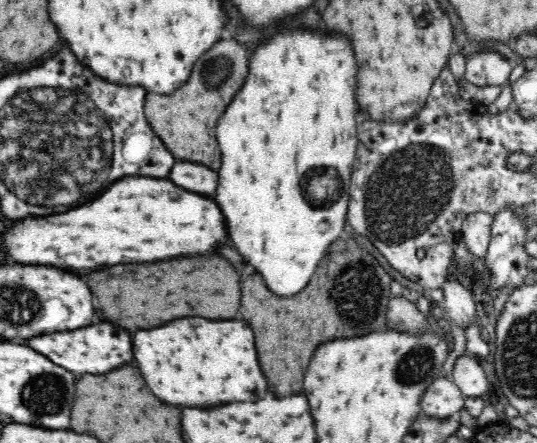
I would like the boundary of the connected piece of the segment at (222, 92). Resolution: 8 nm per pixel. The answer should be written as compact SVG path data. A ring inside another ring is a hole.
M220 39L218 43L214 43L212 49L207 49L206 53L200 57L200 61L192 69L190 79L184 83L182 89L174 91L168 97L146 92L143 107L146 119L150 127L158 133L158 137L164 141L166 149L176 159L196 161L214 171L218 169L220 149L218 149L216 135L214 135L216 121L222 117L224 109L230 105L234 95L244 85L246 75L248 75L246 49L232 39L230 41ZM198 113L200 113L200 117L198 117Z

